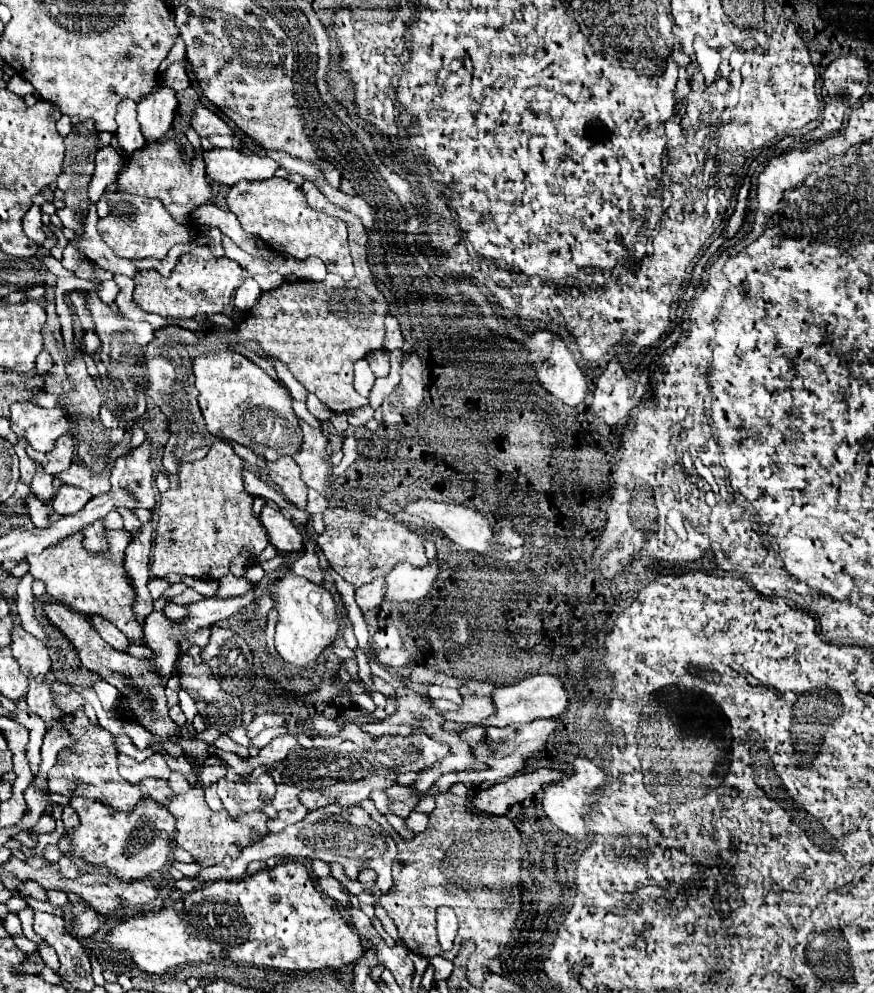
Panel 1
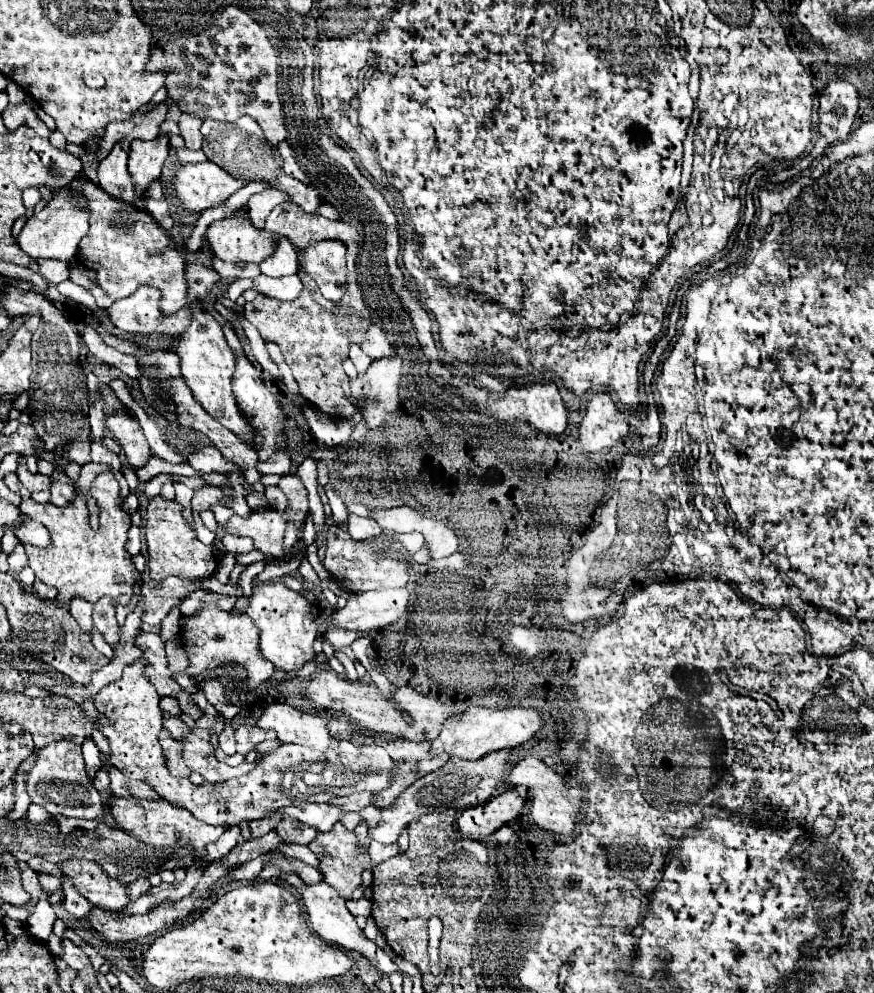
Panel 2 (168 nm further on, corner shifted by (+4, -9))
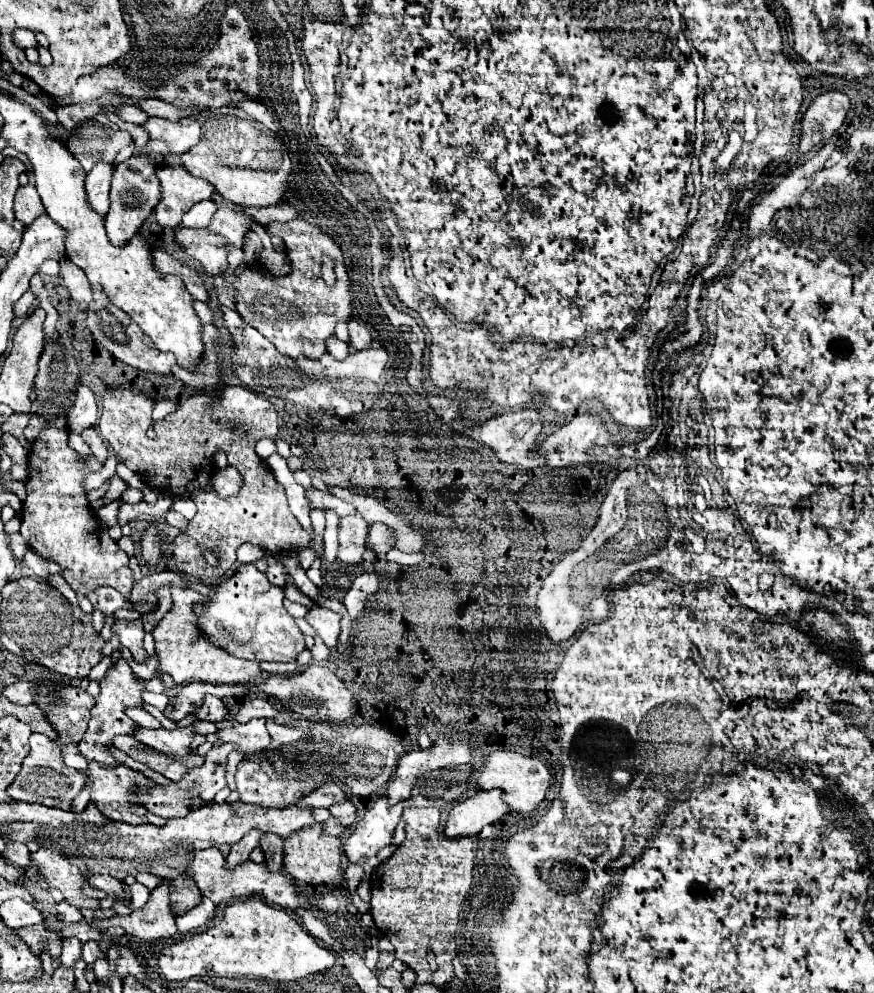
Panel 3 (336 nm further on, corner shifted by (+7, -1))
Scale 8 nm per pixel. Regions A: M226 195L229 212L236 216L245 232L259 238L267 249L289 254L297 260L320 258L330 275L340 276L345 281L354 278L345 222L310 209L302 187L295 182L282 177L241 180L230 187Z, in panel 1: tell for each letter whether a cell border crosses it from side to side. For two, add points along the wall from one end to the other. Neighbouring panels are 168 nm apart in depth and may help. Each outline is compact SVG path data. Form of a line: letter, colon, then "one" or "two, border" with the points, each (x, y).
A: one

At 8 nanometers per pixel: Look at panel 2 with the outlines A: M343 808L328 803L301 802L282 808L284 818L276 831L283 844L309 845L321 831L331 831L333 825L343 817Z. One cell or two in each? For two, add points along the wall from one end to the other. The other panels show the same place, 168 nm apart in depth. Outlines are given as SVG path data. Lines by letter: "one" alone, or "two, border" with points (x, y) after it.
A: two, border (284, 816), (291, 816), (306, 822), (319, 831)

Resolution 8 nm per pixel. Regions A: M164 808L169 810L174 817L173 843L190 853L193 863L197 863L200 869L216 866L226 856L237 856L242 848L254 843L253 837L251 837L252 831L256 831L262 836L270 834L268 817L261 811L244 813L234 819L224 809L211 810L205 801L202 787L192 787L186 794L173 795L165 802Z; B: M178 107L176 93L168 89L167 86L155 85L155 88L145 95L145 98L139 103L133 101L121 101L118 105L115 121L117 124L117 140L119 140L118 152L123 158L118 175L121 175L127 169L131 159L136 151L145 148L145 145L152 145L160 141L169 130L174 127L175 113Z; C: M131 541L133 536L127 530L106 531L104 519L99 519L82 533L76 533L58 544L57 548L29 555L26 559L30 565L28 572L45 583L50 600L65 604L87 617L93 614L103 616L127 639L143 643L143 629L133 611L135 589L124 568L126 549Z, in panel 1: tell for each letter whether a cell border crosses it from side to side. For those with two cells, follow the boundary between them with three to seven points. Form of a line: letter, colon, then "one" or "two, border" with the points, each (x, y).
A: one
B: two, border (136, 103), (137, 121), (146, 144)
C: two, border (106, 531), (103, 534), (106, 546), (101, 552), (86, 548), (82, 533)

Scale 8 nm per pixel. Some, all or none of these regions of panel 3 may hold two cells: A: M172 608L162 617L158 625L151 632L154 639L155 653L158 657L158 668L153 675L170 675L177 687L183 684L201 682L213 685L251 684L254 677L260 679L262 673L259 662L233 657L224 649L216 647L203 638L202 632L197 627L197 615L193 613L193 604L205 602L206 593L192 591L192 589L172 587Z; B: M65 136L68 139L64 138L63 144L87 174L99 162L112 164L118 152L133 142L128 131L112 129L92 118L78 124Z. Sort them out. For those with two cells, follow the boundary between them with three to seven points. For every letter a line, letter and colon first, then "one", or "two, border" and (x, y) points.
A: one
B: one

